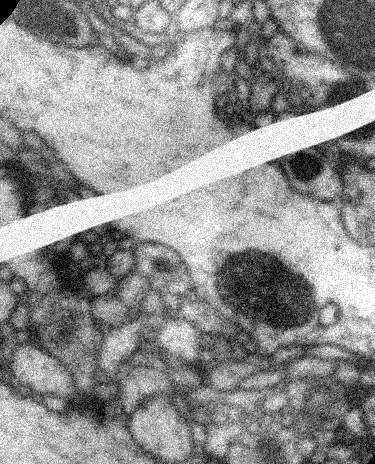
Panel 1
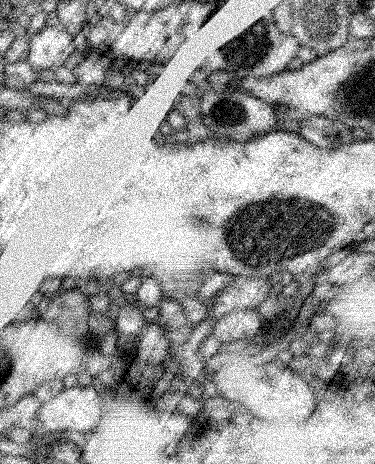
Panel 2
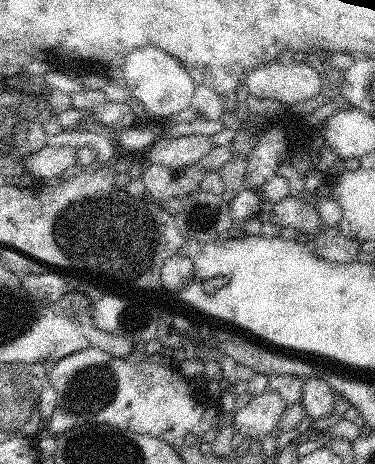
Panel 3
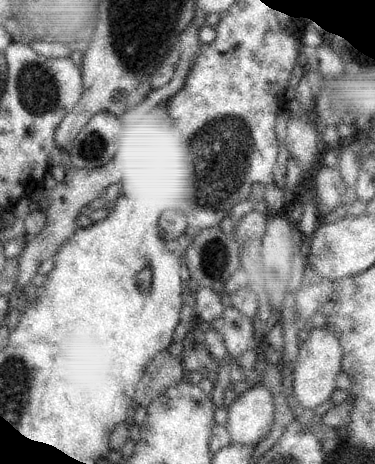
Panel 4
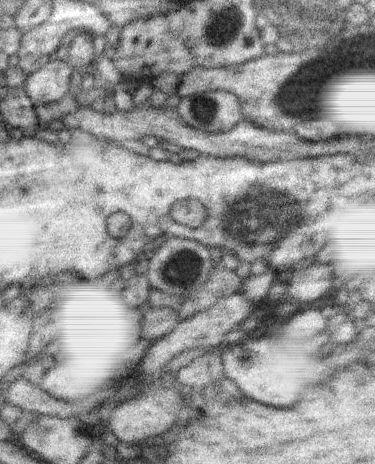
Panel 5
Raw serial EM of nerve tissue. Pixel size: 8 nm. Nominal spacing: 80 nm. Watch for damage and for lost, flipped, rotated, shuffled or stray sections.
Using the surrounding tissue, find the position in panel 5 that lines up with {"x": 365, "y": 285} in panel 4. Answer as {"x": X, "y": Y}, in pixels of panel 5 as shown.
{"x": 241, "y": 409}

